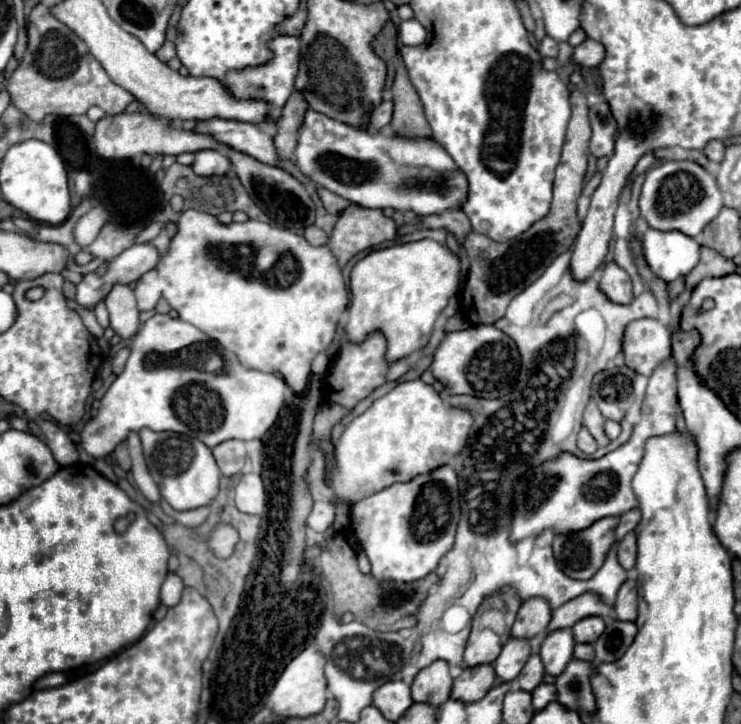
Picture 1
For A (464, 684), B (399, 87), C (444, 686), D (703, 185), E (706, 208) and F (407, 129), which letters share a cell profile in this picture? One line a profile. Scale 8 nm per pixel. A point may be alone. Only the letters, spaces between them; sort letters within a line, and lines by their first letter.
A
B F
C
D E

